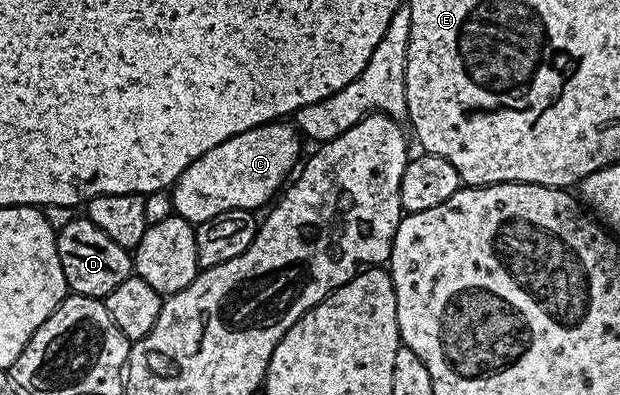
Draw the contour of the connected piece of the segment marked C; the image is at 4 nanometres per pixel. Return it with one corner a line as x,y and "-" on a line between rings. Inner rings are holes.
286,119
269,121
267,125
252,127
232,135
232,139
224,139
224,143
212,147
212,151
204,151
204,155
197,157
178,176
169,194
173,212
197,227
204,223
204,219
220,215
220,211
258,211
283,188
284,182
299,164
301,143
299,130

